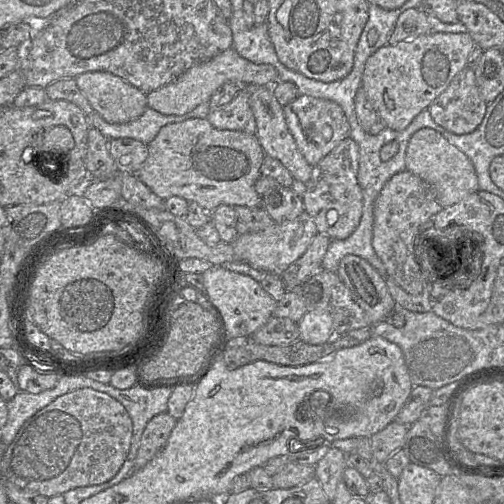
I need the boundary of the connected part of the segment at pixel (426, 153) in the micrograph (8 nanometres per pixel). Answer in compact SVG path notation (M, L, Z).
M422 128L410 138L406 150L406 170L427 182L442 208L452 206L479 190L475 168L469 158L450 144L442 134Z

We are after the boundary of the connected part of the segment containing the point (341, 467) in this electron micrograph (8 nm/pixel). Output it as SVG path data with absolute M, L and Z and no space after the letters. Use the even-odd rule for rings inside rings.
M330 447L325 456L315 465L315 477L331 502L336 494L336 488L347 467L347 455L337 448Z

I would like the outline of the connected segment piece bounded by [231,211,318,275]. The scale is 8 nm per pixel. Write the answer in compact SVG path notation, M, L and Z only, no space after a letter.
M303 211L293 220L274 223L261 231L238 235L231 244L240 261L248 263L255 269L281 275L289 265L304 254L317 233L313 219Z

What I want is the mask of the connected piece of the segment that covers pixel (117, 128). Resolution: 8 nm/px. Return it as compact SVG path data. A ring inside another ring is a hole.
M206 101L183 115L163 115L146 107L140 117L126 123L108 123L96 112L92 112L87 118L90 126L98 129L108 140L132 138L148 145L163 126L191 118L206 118L209 111L210 105Z

